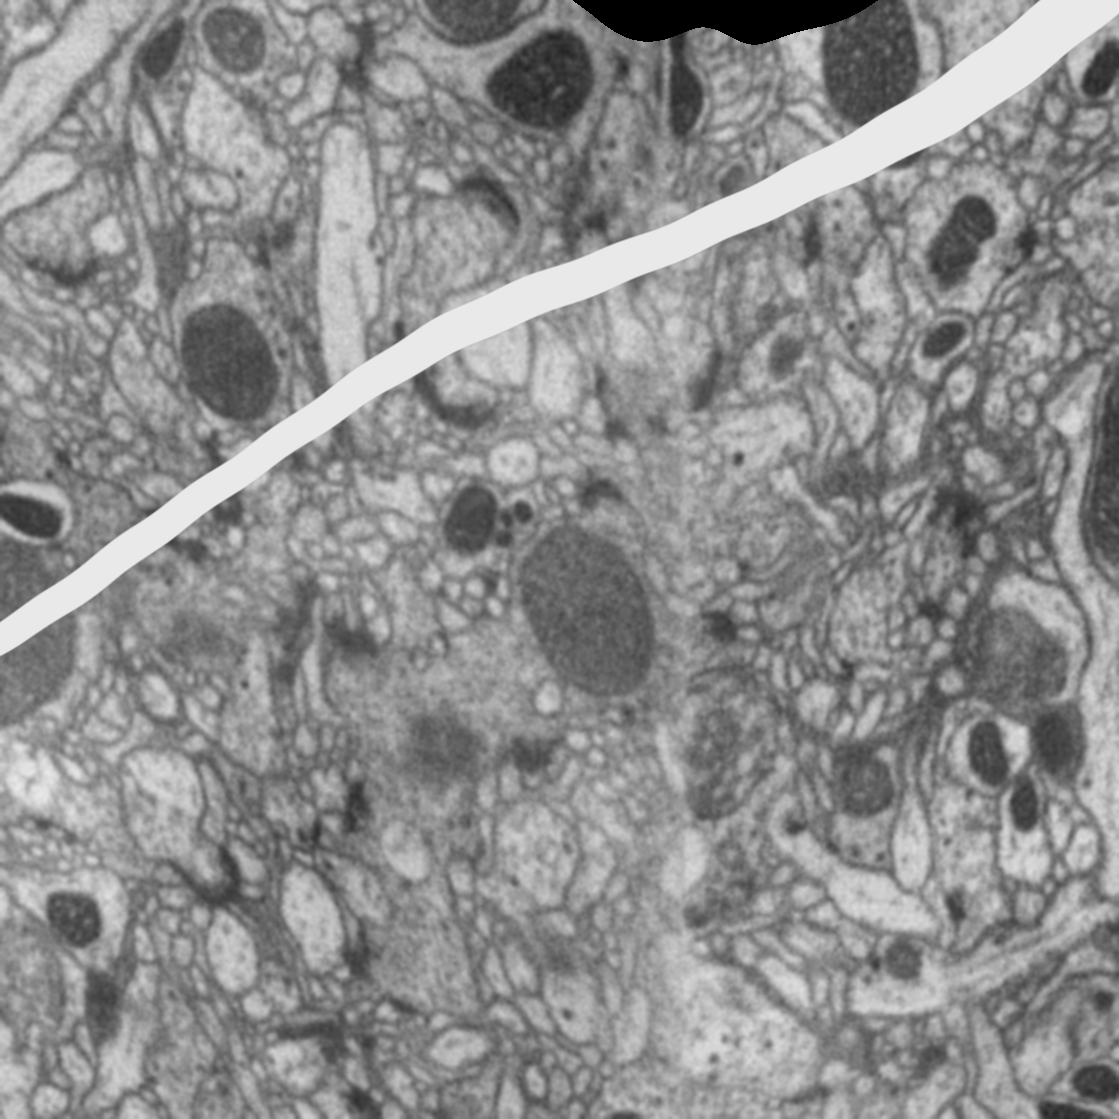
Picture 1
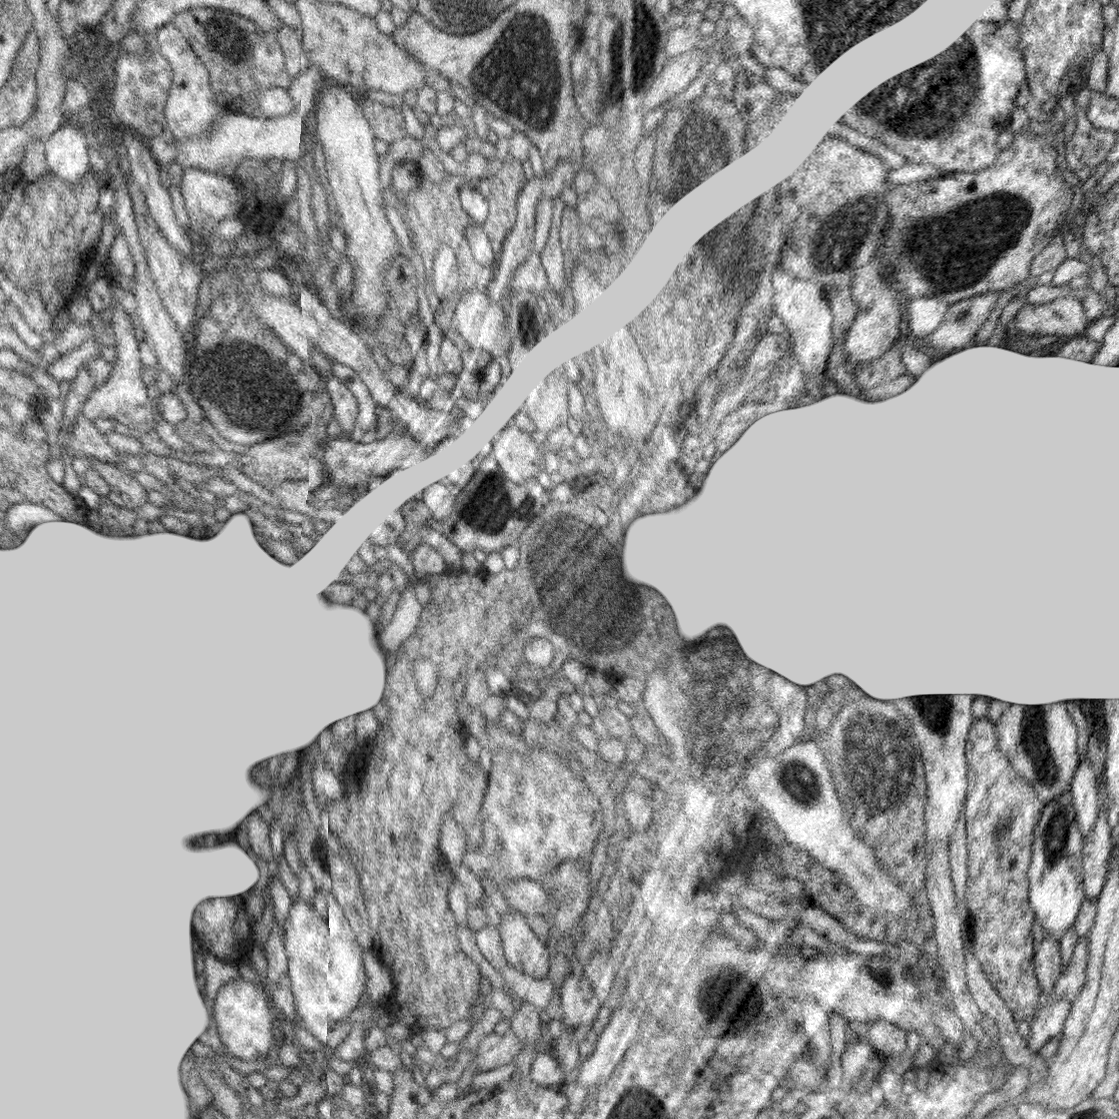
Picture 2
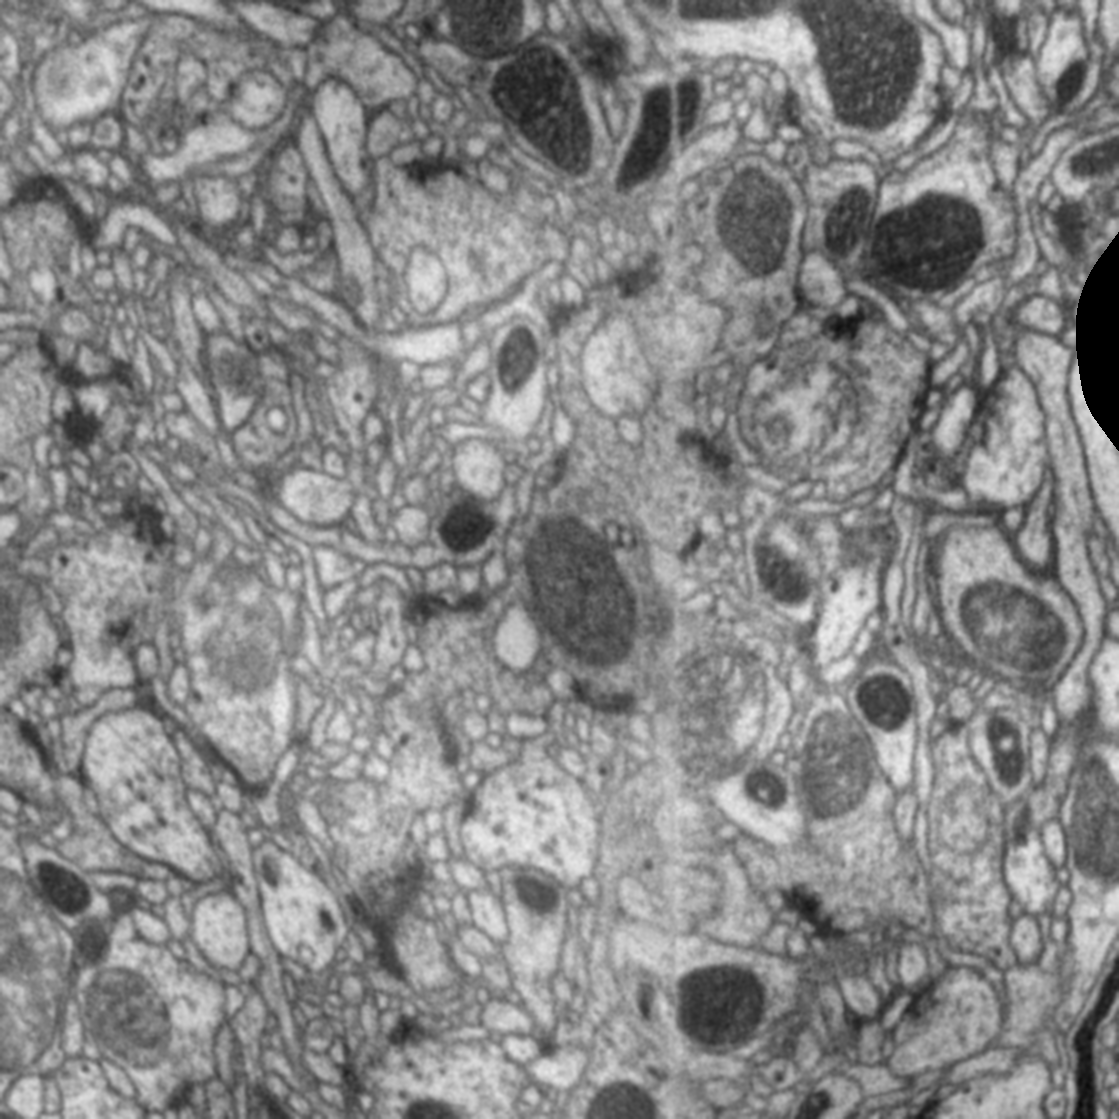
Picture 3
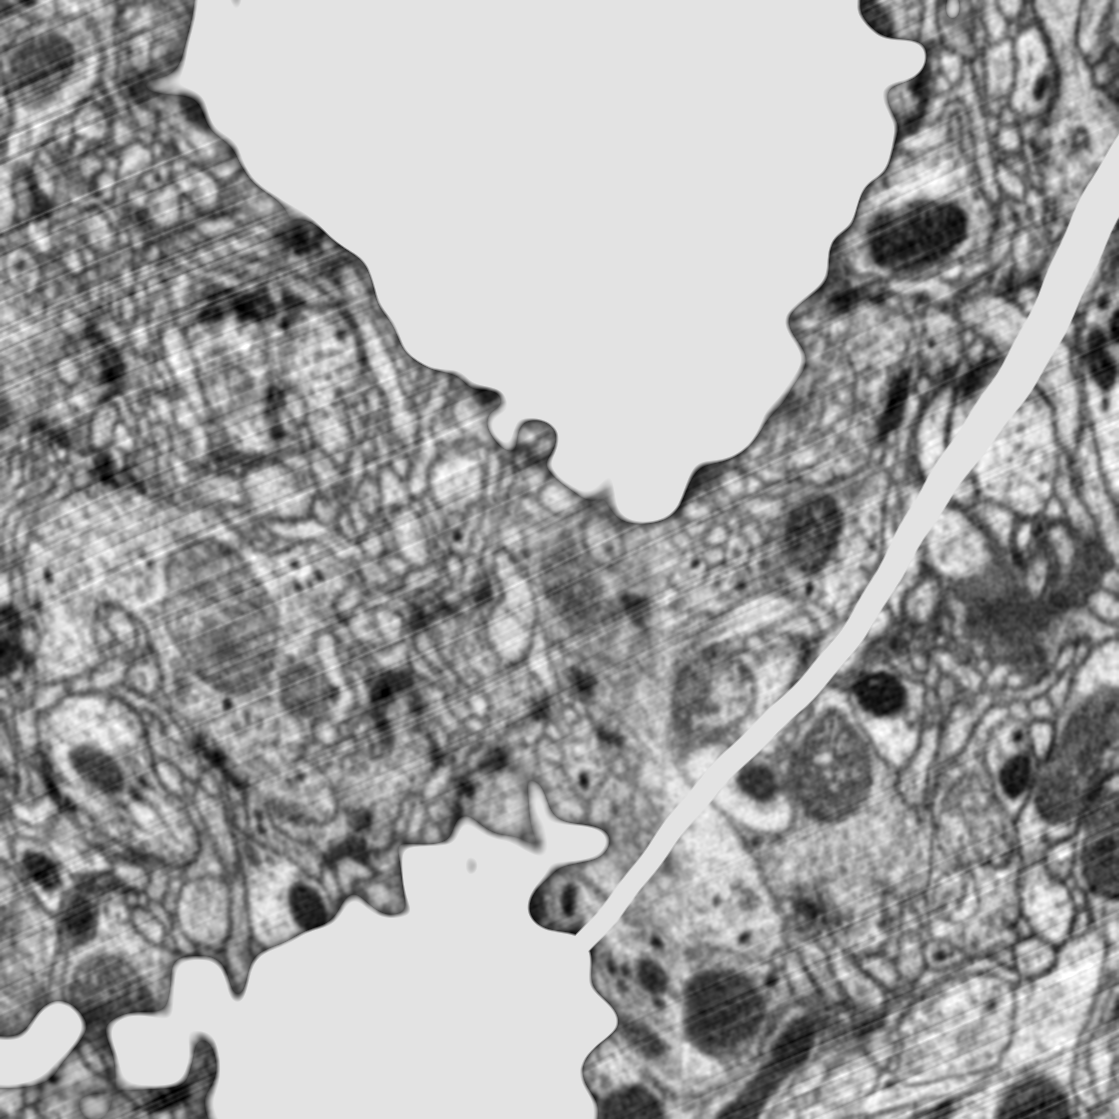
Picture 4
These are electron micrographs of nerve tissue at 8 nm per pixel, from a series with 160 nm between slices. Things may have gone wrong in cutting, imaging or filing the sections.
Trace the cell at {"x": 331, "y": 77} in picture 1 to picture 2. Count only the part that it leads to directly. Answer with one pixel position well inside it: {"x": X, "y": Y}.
{"x": 239, "y": 135}

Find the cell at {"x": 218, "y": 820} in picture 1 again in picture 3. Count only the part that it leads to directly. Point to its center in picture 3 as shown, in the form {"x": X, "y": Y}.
{"x": 194, "y": 769}

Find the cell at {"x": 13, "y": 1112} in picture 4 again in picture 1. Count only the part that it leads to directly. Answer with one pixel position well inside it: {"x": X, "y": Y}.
{"x": 47, "y": 1102}

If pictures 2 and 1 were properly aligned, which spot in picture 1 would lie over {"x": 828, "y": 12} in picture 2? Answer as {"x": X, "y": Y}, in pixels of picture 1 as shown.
{"x": 836, "y": 43}

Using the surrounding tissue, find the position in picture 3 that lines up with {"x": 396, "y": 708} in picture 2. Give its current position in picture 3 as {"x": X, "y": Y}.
{"x": 387, "y": 745}

